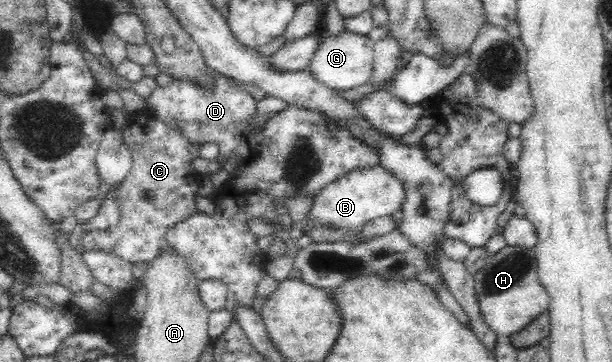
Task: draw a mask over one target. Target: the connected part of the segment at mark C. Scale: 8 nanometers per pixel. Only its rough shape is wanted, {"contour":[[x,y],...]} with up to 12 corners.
{"contour":[[150,110],[121,134],[132,165],[120,223],[83,233],[130,263],[173,249],[167,229],[198,211],[205,174],[190,143]]}

